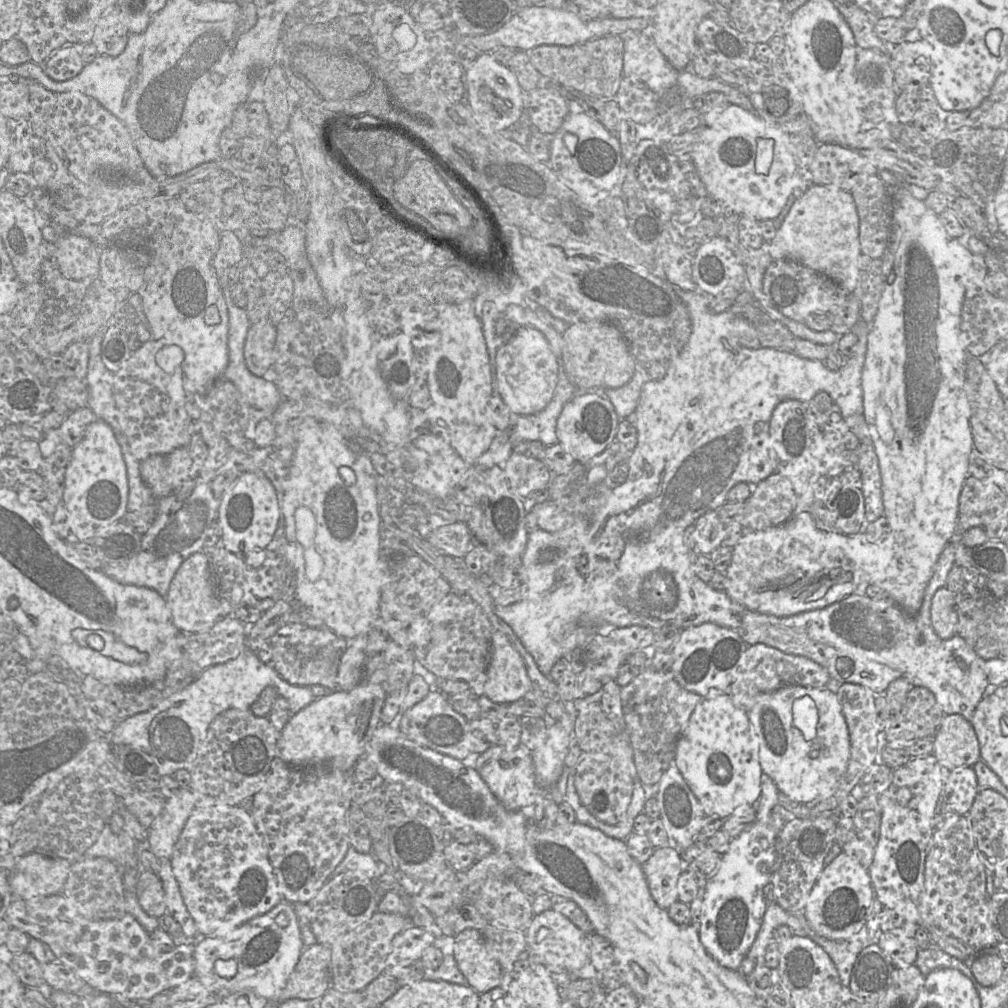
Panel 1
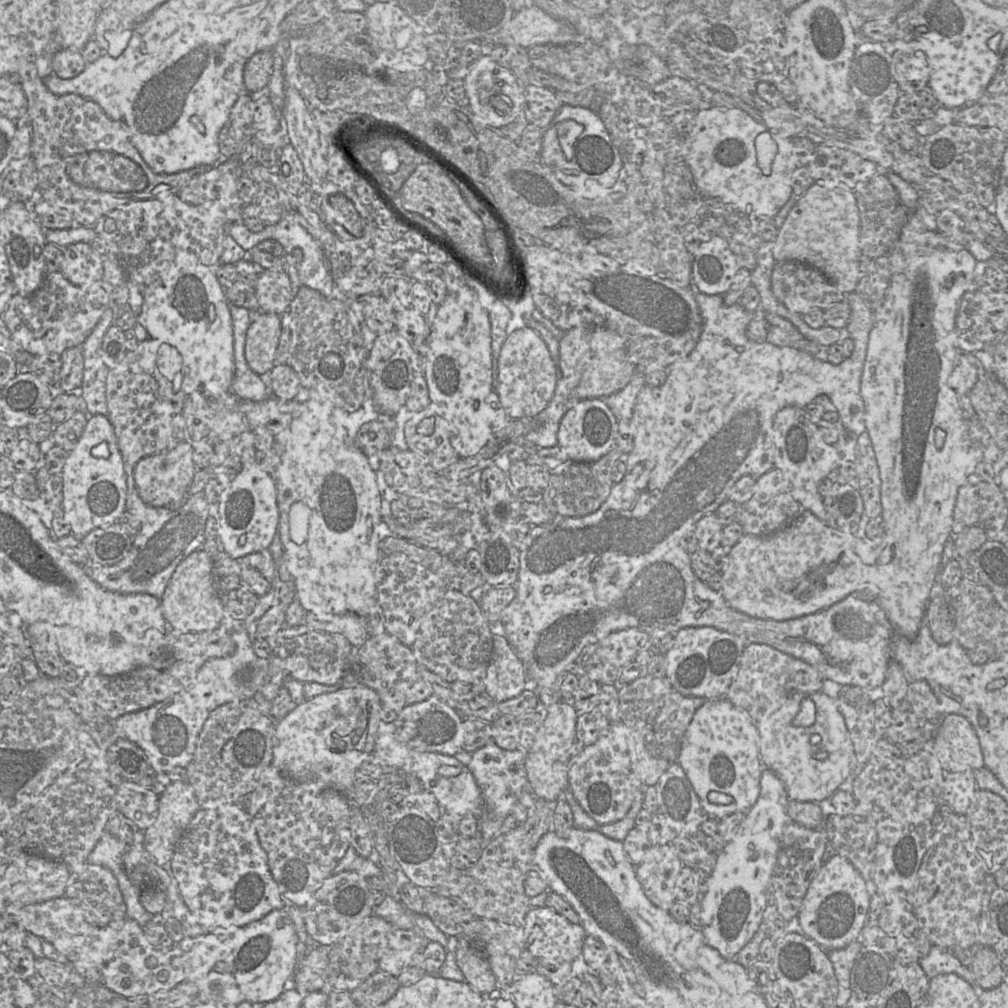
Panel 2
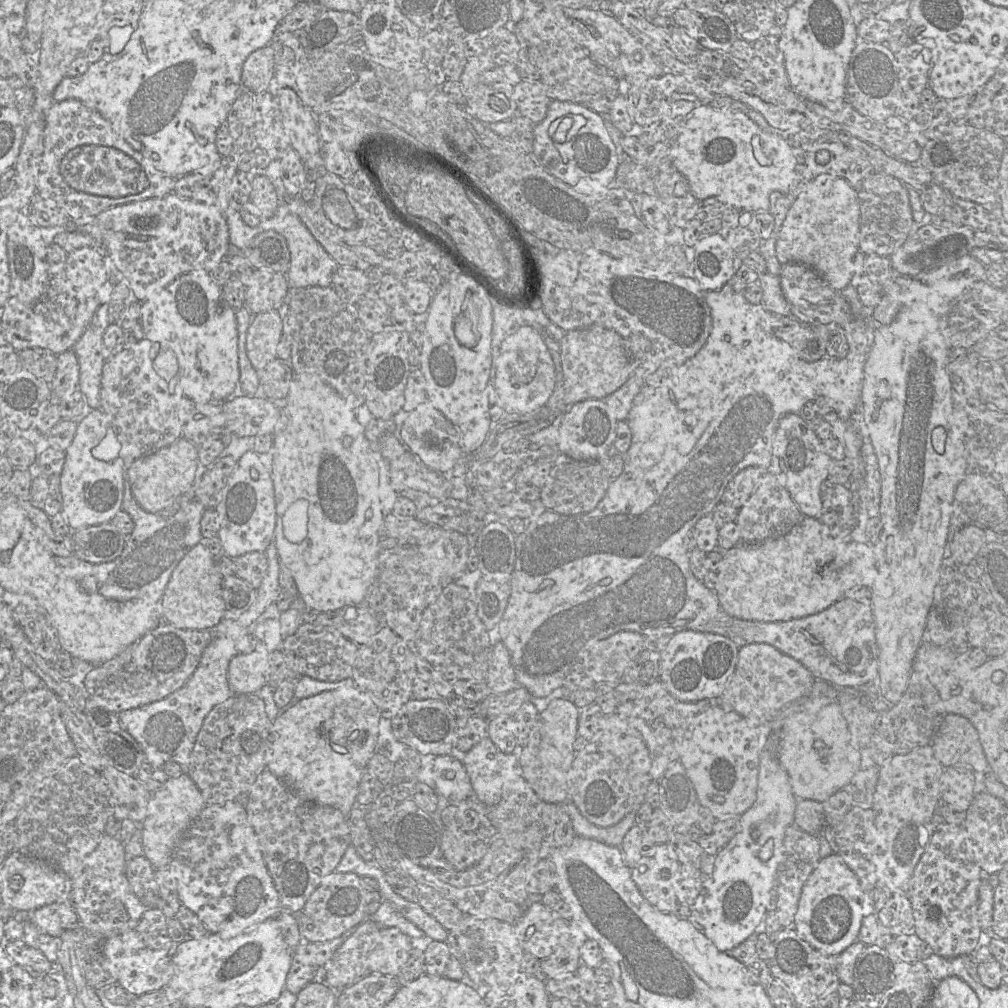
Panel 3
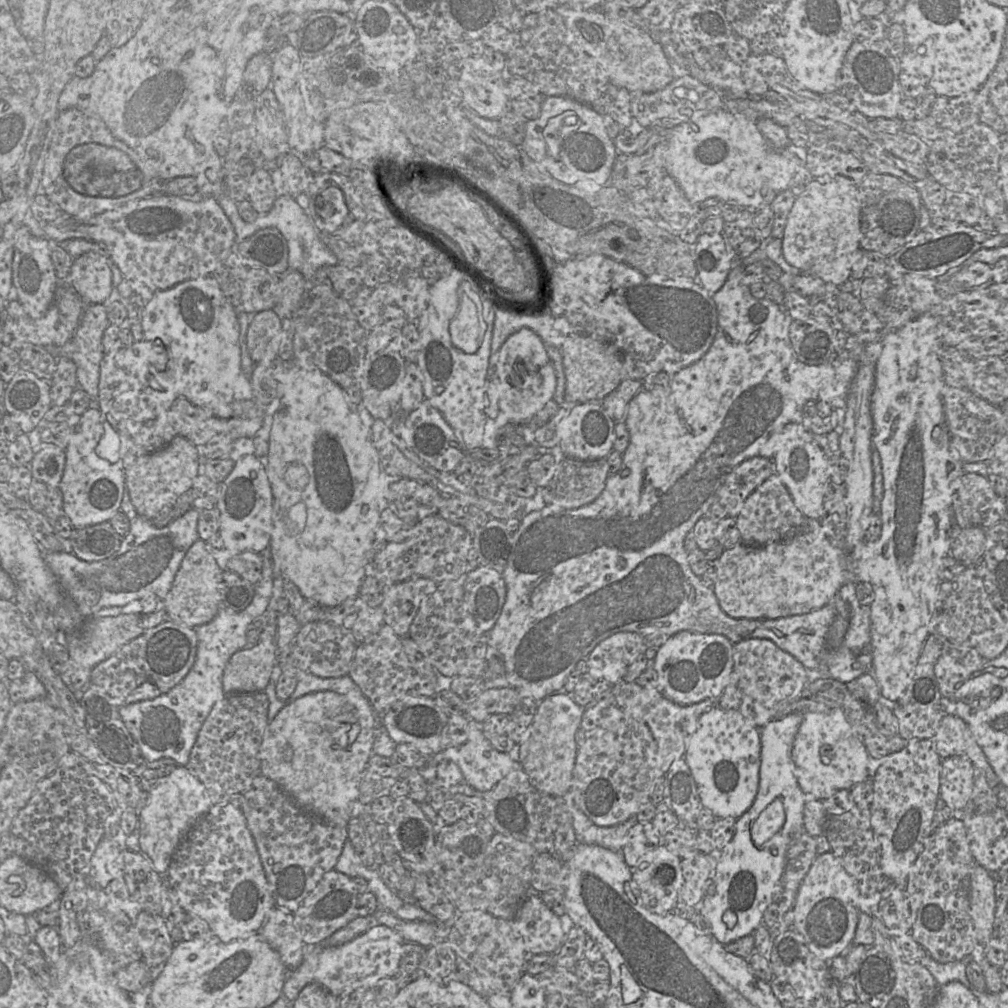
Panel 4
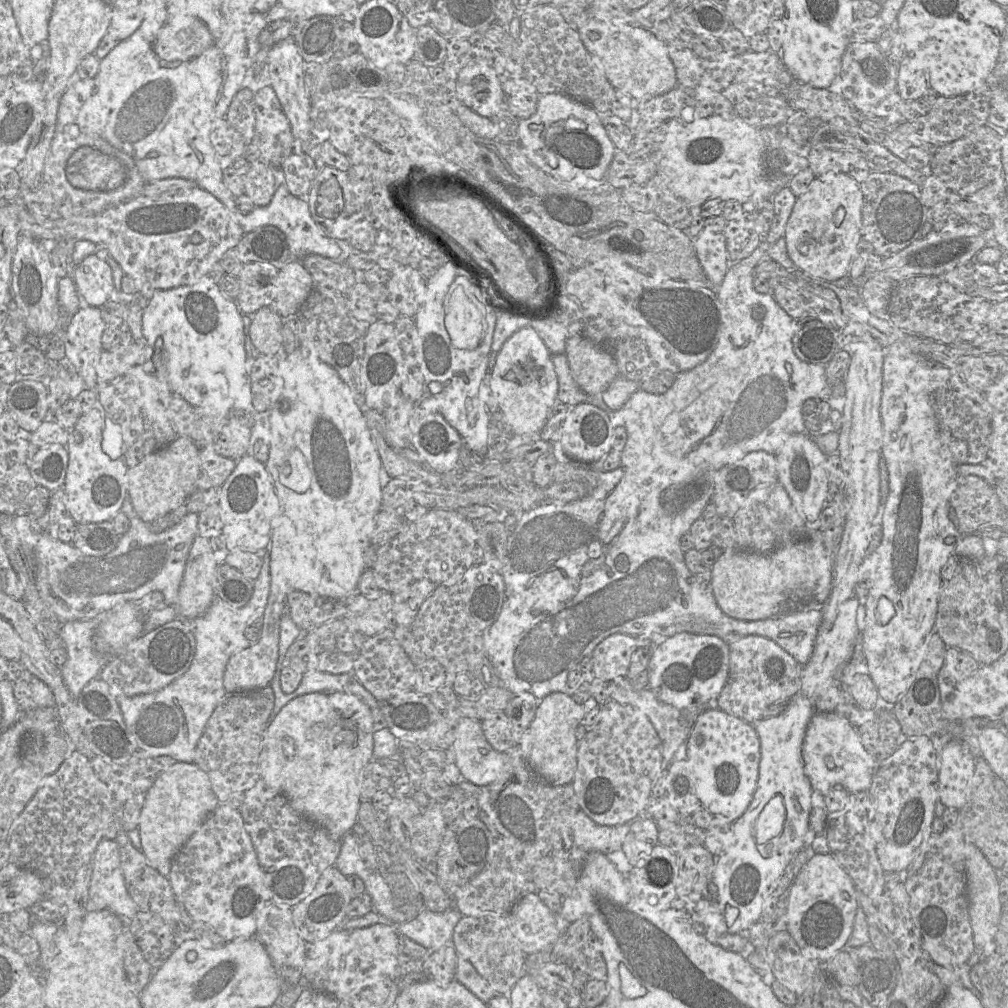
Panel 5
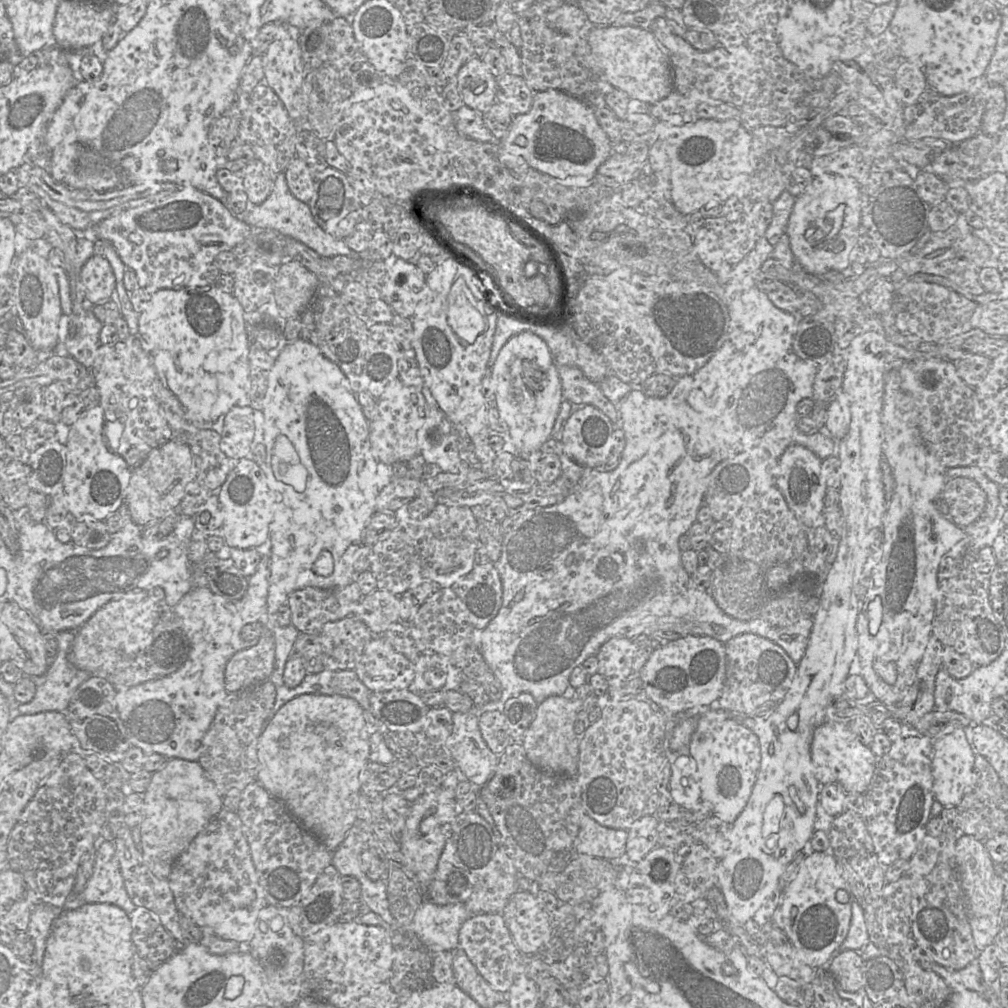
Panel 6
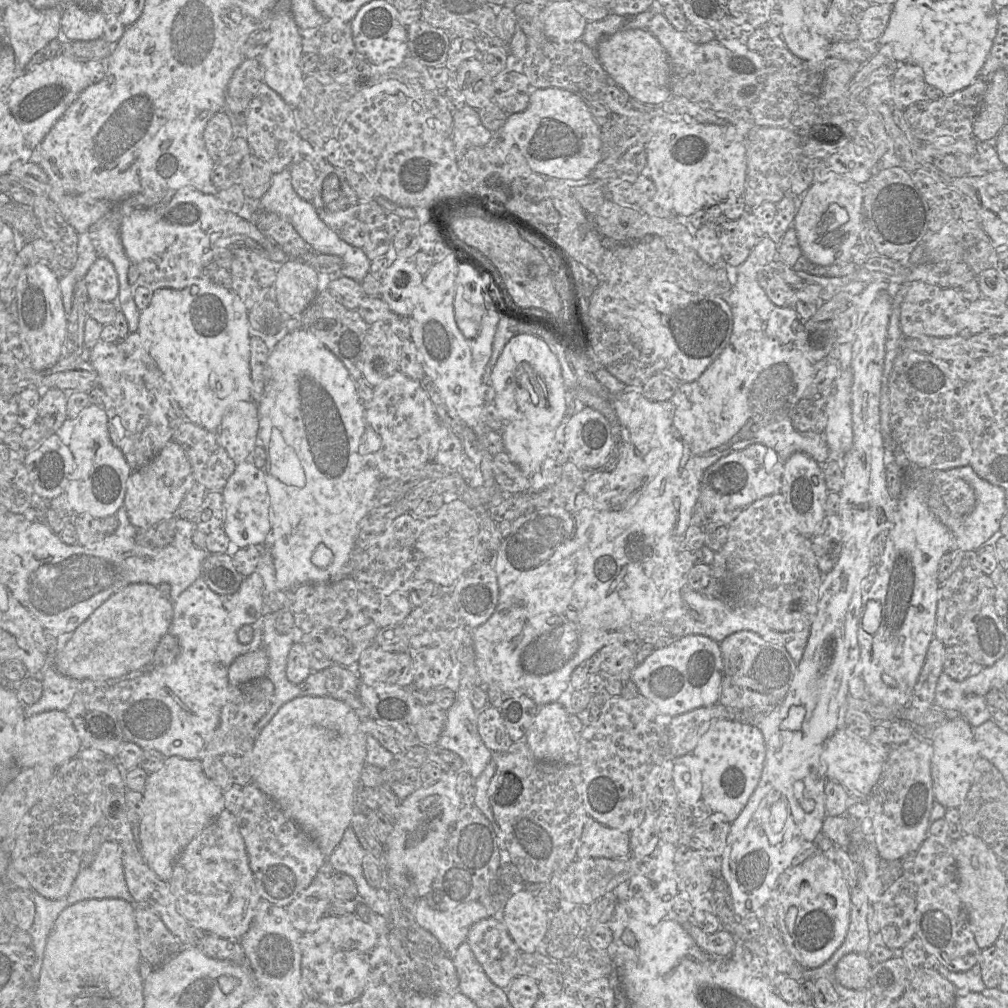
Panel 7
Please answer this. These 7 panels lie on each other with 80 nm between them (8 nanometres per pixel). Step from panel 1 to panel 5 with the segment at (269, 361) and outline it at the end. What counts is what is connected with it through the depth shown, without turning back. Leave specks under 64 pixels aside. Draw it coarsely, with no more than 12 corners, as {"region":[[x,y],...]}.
{"region":[[271,307],[252,315],[259,355],[283,348],[284,319]]}

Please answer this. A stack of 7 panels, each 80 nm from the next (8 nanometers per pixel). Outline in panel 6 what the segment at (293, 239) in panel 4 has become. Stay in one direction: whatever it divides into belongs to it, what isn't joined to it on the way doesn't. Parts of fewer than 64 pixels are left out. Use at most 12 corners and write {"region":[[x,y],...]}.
{"region":[[275,175],[267,199],[244,216],[323,258],[361,256],[325,232],[308,203]]}

